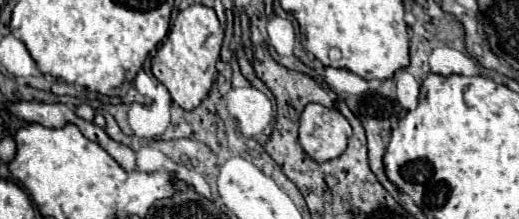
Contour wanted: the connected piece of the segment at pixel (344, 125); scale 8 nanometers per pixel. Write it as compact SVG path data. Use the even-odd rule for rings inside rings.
M311 102L305 106L299 118L299 144L305 150L305 154L315 162L327 162L337 156L341 156L347 148L347 138L351 134L351 126L345 120L345 116L335 108L325 108L317 102Z

